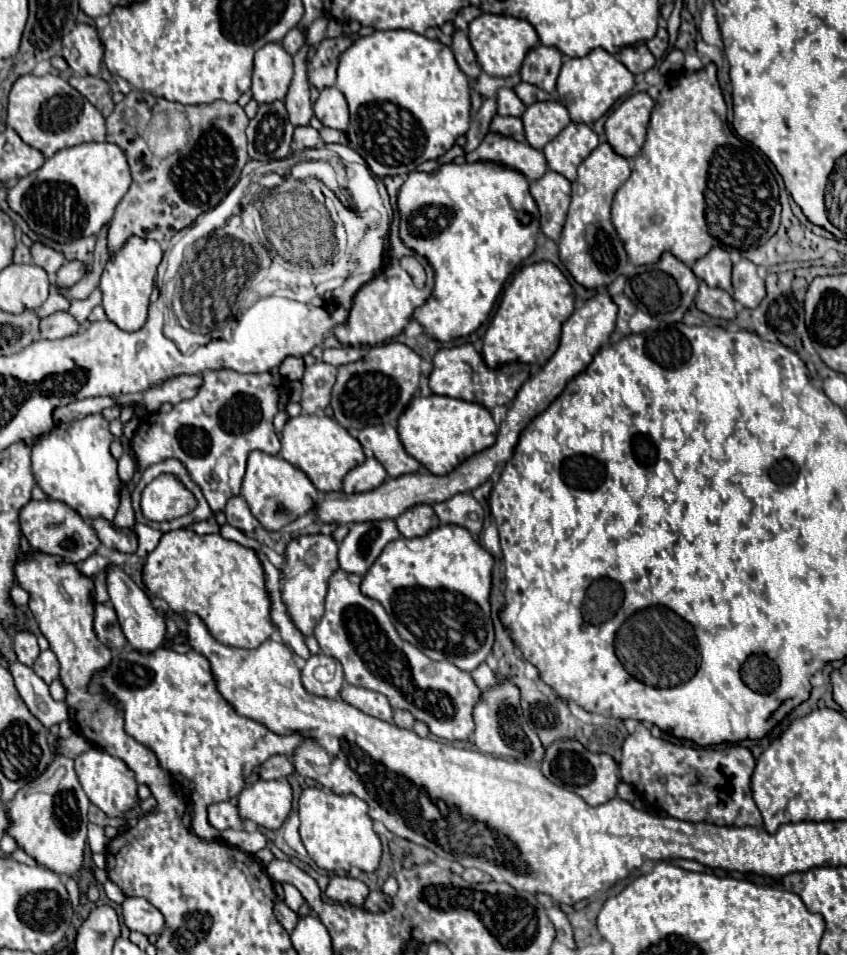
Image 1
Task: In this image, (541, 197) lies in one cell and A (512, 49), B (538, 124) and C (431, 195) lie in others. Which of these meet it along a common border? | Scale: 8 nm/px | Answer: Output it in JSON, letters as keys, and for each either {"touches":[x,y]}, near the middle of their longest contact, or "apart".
{"A":"apart","B":"apart","C":{"touches":[536,206]}}

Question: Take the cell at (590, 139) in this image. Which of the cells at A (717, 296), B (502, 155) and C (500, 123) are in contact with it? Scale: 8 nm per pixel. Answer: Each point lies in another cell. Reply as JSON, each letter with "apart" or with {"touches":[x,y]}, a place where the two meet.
{"A":"apart","B":{"touches":[545,159]},"C":"apart"}

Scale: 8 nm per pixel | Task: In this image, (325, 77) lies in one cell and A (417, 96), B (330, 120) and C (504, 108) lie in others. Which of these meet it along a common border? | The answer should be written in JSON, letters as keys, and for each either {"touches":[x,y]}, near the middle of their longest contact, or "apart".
{"A":{"touches":[338,60]},"B":{"touches":[327,86]},"C":"apart"}

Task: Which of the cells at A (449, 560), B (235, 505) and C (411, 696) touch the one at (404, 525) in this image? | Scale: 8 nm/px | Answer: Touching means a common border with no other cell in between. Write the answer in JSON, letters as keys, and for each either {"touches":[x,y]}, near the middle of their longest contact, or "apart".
{"A":{"touches":[420,535]},"B":"apart","C":"apart"}

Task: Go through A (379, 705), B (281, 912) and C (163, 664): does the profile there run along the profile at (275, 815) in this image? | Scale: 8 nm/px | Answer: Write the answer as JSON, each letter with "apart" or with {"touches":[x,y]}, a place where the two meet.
{"A":"apart","B":"apart","C":{"touches":[241,791]}}

